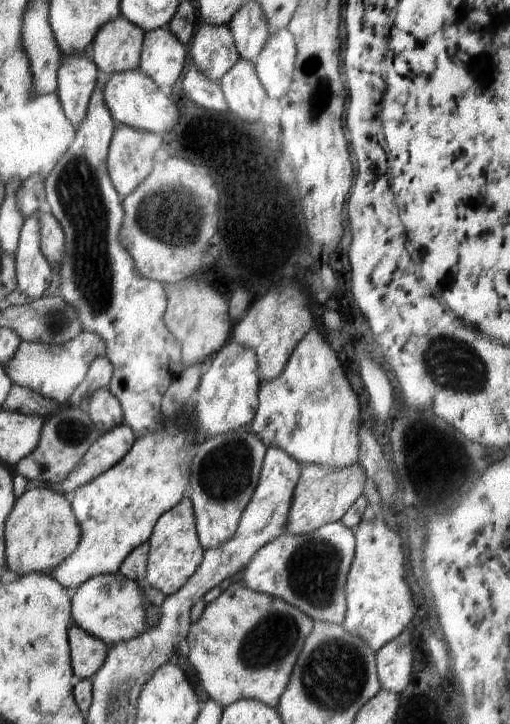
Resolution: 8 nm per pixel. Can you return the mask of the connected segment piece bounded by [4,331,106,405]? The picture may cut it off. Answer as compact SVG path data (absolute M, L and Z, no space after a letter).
M84 331L75 339L61 345L21 341L21 346L14 358L4 367L14 385L26 387L61 405L68 402L76 387L86 376L90 363L98 357L106 357L106 345L103 338L100 338L98 334Z

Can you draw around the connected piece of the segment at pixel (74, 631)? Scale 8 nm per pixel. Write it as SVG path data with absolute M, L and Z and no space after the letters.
M72 622L69 628L69 649L73 673L82 679L92 680L102 668L110 646Z

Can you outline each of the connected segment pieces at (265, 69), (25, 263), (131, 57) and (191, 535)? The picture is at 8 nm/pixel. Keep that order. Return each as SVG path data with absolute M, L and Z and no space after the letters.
M287 27L275 30L260 51L255 69L267 97L283 97L290 88L297 48Z
M40 213L25 218L20 234L20 244L15 252L18 290L32 299L38 299L55 277L55 268L41 251Z
M124 16L107 22L95 35L90 58L104 77L140 68L144 30Z
M186 495L176 506L162 514L154 525L149 540L145 583L166 596L174 594L196 572L204 553L205 550L198 538L193 504L190 497Z

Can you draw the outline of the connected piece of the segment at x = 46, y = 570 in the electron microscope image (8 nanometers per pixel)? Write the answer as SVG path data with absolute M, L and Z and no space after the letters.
M29 482L5 522L7 572L9 575L20 577L31 573L51 576L50 572L78 548L80 541L81 528L66 497L48 486Z

